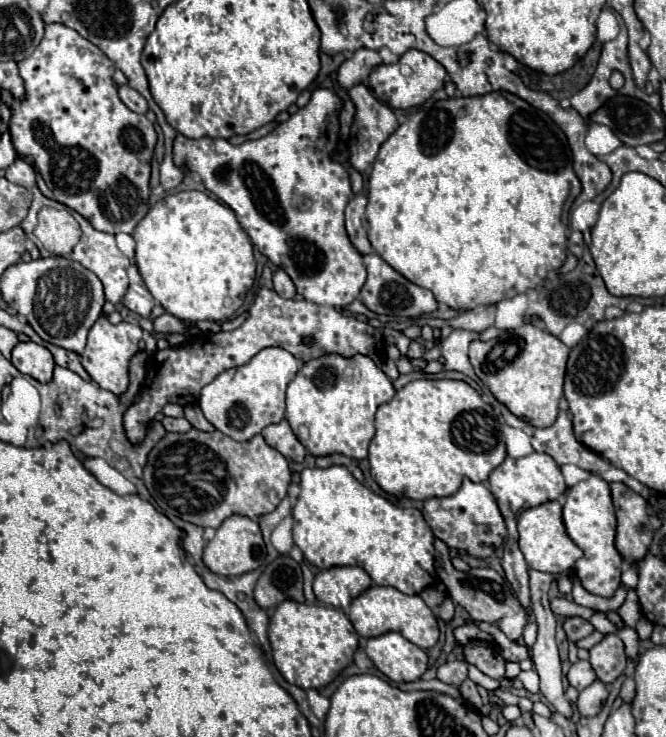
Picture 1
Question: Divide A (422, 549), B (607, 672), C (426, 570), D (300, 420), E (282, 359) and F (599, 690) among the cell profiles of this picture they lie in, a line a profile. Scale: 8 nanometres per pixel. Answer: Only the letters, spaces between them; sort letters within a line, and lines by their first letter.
A C
B
D
E
F

